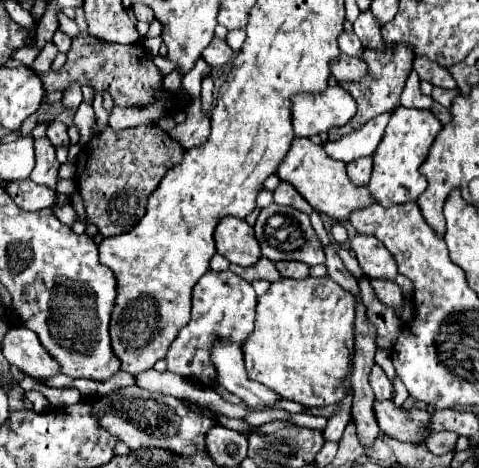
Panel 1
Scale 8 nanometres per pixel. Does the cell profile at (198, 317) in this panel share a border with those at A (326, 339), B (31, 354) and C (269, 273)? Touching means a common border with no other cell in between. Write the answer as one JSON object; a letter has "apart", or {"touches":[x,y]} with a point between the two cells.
{"A":{"touches":[254,322]},"B":"apart","C":{"touches":[240,276]}}

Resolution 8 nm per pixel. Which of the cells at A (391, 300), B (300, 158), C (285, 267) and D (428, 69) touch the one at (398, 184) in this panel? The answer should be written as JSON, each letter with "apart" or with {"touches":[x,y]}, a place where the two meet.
{"A":"apart","B":{"touches":[371,195]},"C":"apart","D":"apart"}

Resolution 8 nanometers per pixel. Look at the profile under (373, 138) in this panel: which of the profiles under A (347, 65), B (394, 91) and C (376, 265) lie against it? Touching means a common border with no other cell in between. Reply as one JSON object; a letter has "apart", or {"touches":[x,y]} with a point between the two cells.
{"A":"apart","B":{"touches":[361,127]},"C":"apart"}

